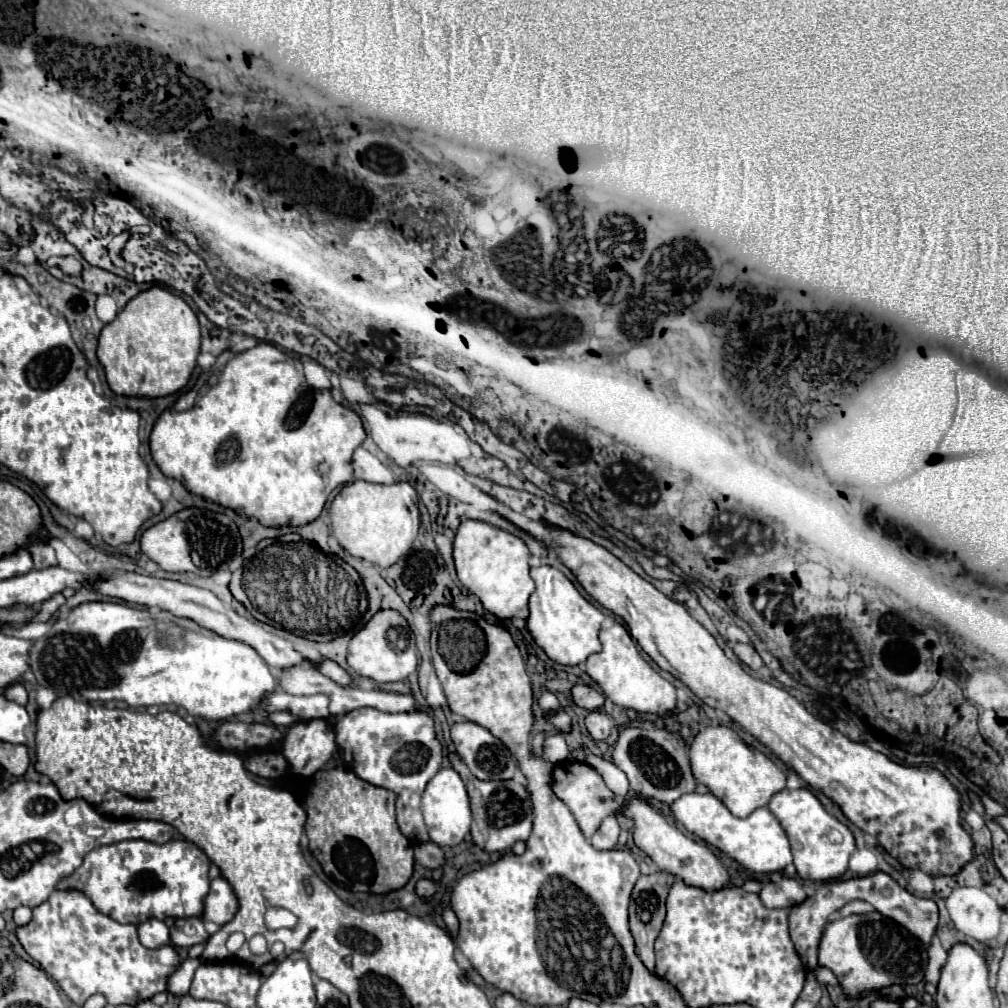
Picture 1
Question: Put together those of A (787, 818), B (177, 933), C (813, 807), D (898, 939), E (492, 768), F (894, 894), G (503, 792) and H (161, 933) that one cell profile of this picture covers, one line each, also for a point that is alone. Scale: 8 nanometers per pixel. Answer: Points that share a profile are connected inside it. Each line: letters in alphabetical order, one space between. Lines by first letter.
A C
B
D
E
F
G
H

